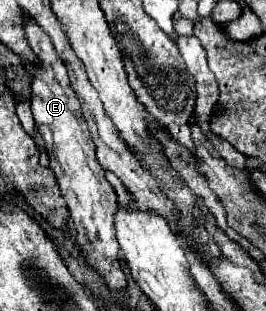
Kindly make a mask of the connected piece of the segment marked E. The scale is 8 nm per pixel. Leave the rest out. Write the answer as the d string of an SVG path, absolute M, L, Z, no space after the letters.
M32 17L24 19L24 35L30 49L38 57L36 65L32 65L34 73L32 73L32 83L30 83L32 115L46 143L50 169L54 171L58 179L60 193L66 199L70 219L78 231L76 241L82 247L82 255L86 263L96 267L96 271L106 279L106 283L112 289L124 289L126 275L122 273L122 267L120 267L120 247L116 245L116 237L112 229L112 207L108 205L108 197L112 197L112 187L104 177L104 169L96 161L96 151L88 135L88 125L82 119L80 101L70 89L66 67L60 61L58 53L54 51L50 37Z

